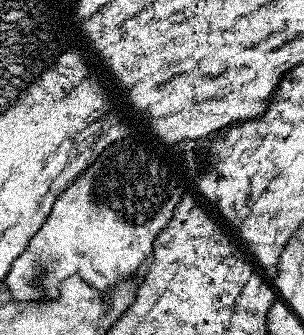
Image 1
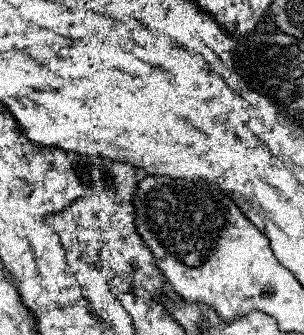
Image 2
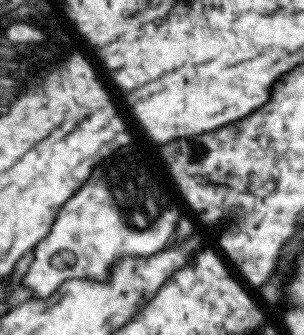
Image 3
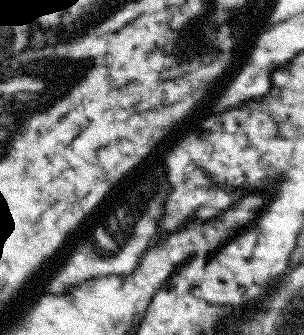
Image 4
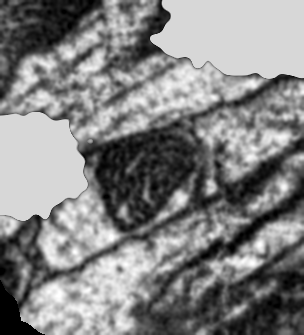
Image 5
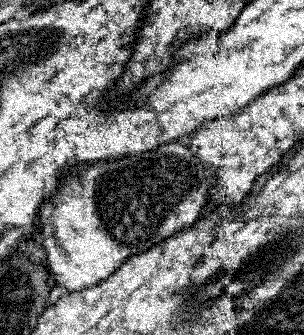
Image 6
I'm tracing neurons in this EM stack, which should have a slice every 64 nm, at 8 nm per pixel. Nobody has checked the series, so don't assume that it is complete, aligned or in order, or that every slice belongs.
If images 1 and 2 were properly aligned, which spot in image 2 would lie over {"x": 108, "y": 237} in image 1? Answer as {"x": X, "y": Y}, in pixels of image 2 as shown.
{"x": 217, "y": 276}

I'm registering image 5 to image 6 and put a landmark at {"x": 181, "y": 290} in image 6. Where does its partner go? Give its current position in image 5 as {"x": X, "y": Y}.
{"x": 177, "y": 271}

